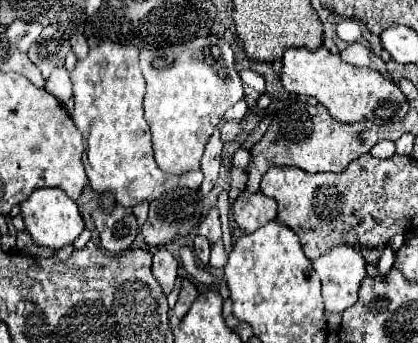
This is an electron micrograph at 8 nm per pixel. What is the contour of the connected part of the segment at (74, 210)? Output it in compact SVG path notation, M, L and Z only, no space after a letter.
M39 188L39 190L35 190L21 204L21 216L25 220L25 228L31 234L31 238L39 246L49 246L53 250L59 250L63 246L71 244L85 228L77 204L65 192L61 192L59 188Z

